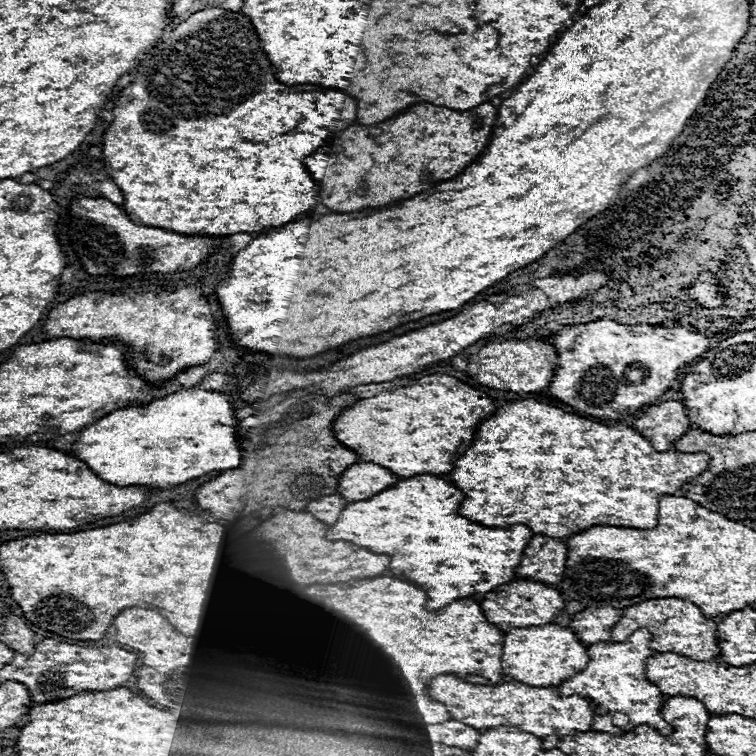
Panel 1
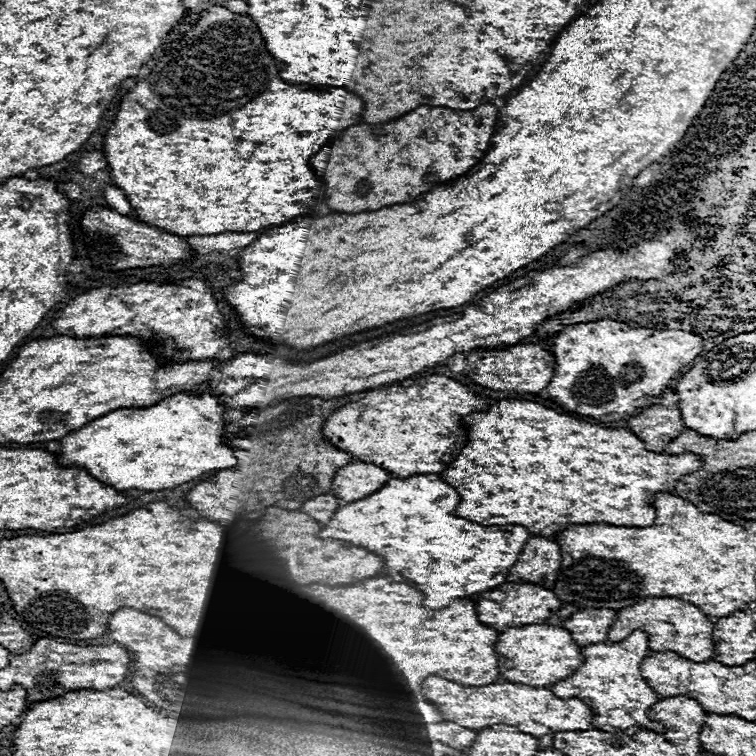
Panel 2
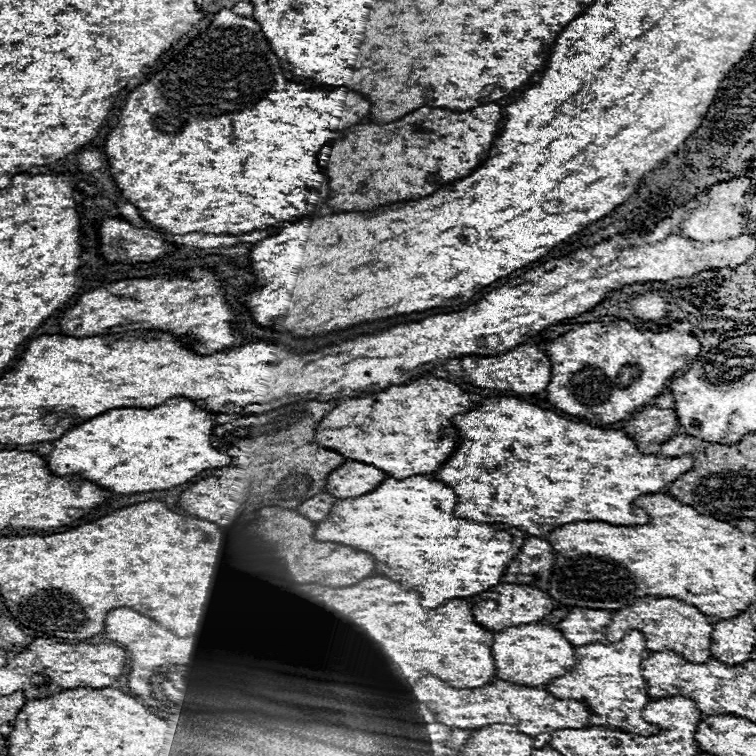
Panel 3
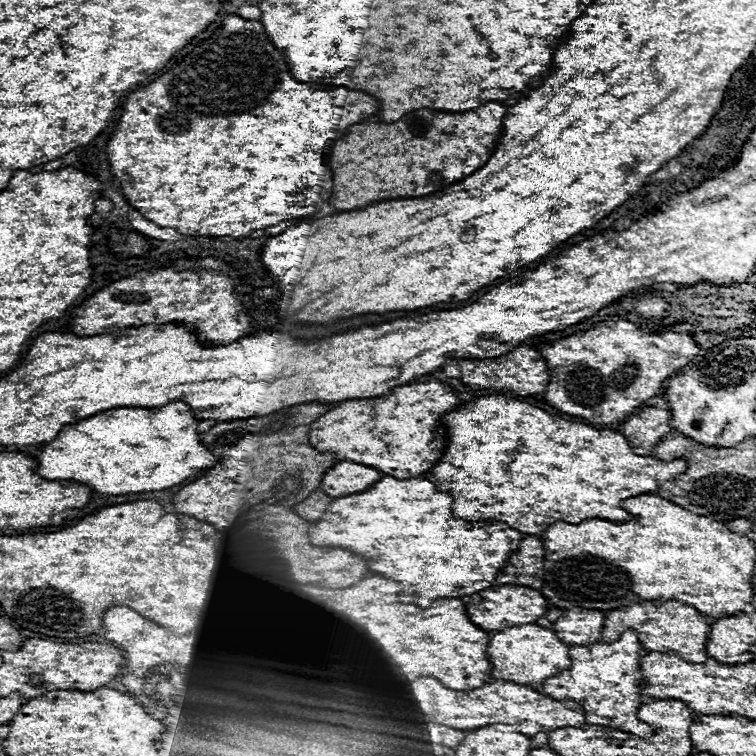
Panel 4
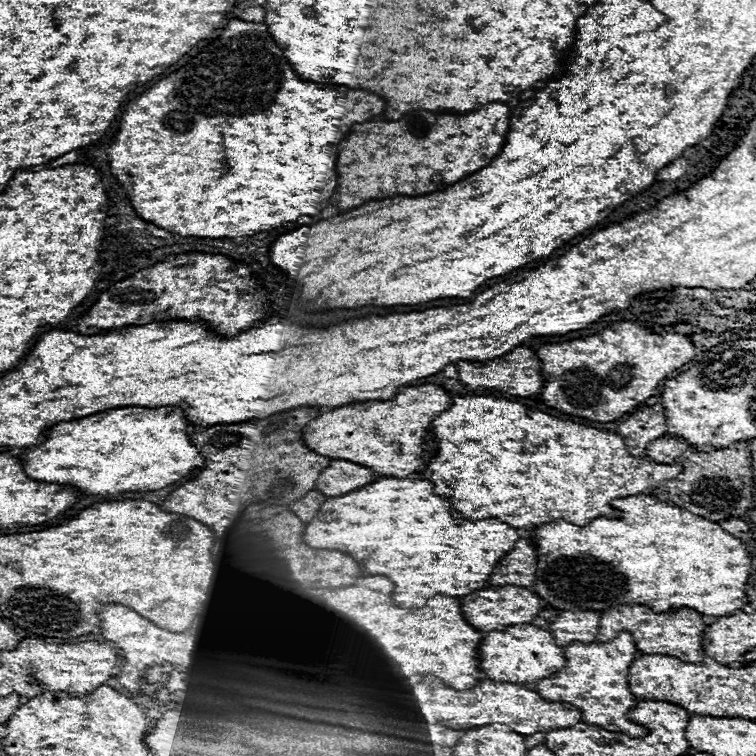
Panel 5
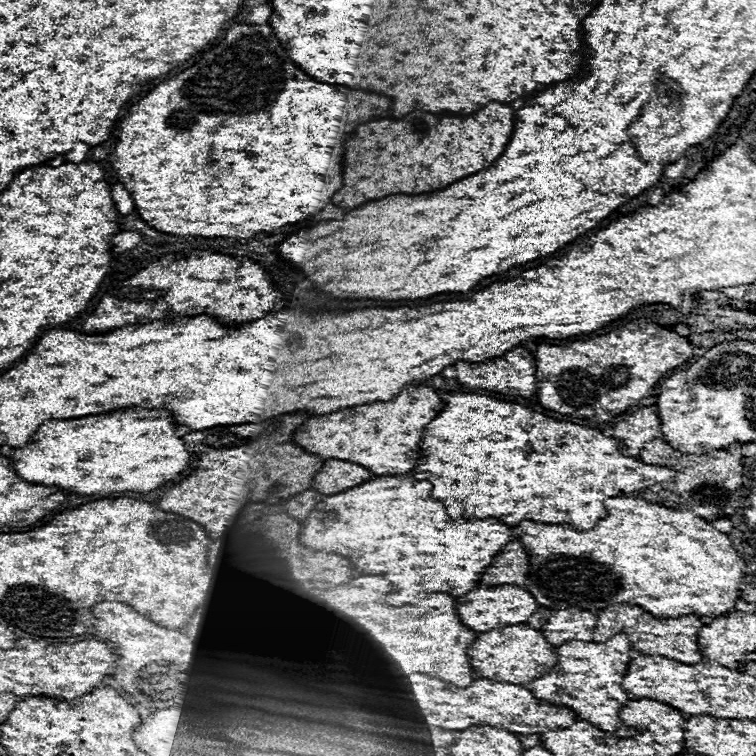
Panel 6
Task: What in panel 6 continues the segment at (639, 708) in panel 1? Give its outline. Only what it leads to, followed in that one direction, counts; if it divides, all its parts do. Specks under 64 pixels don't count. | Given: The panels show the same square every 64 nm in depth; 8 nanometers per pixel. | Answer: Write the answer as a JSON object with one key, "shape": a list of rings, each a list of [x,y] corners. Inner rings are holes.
{"shape":[[[618,632],[606,642],[566,642],[556,648],[558,664],[546,676],[530,682],[530,688],[542,700],[574,708],[582,720],[592,722],[600,730],[630,738],[638,734],[638,730],[618,724],[618,710],[630,700],[622,688],[622,678],[626,676],[632,652],[626,632]]]}

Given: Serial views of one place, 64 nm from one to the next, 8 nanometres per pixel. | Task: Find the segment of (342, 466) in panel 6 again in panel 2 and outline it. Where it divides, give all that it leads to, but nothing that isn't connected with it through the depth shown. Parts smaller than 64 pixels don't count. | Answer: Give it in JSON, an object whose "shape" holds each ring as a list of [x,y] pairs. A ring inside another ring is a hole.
{"shape":[[[350,462],[334,476],[332,494],[342,502],[354,502],[380,490],[392,478],[390,472],[366,462]]]}

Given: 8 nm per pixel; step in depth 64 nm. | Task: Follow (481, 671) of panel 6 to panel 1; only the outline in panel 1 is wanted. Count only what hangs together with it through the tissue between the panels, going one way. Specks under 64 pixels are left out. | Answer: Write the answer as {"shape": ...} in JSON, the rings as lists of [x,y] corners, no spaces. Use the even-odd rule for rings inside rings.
{"shape":[[[544,624],[528,628],[512,628],[504,634],[502,646],[502,670],[512,680],[530,686],[558,686],[562,680],[578,674],[588,664],[586,646],[576,638],[576,632],[568,626]]]}

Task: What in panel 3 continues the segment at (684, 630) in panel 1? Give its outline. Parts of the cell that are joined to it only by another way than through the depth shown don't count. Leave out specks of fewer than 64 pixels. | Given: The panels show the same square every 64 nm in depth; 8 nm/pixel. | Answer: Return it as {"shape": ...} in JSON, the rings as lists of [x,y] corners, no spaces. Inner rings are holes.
{"shape":[[[646,596],[632,606],[614,610],[604,636],[608,642],[618,642],[630,630],[640,630],[646,636],[646,648],[652,652],[672,650],[672,652],[678,652],[680,656],[684,656],[688,662],[706,662],[710,658],[712,624],[698,608],[692,608],[690,604],[680,602],[676,598]]]}

